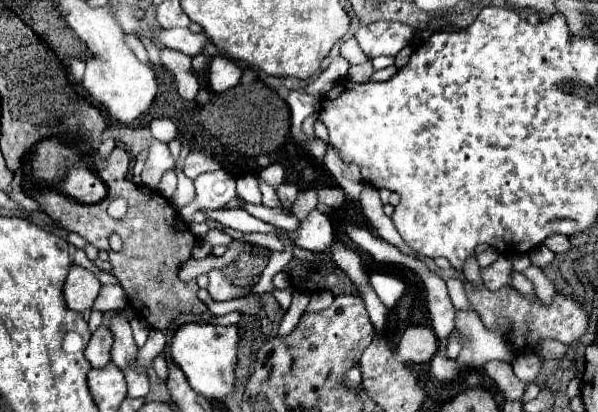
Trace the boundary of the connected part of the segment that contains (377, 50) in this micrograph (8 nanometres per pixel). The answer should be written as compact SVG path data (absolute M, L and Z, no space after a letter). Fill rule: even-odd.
M377 21L361 25L359 31L355 33L355 39L369 59L379 55L395 57L405 45L409 45L411 29L403 23Z

